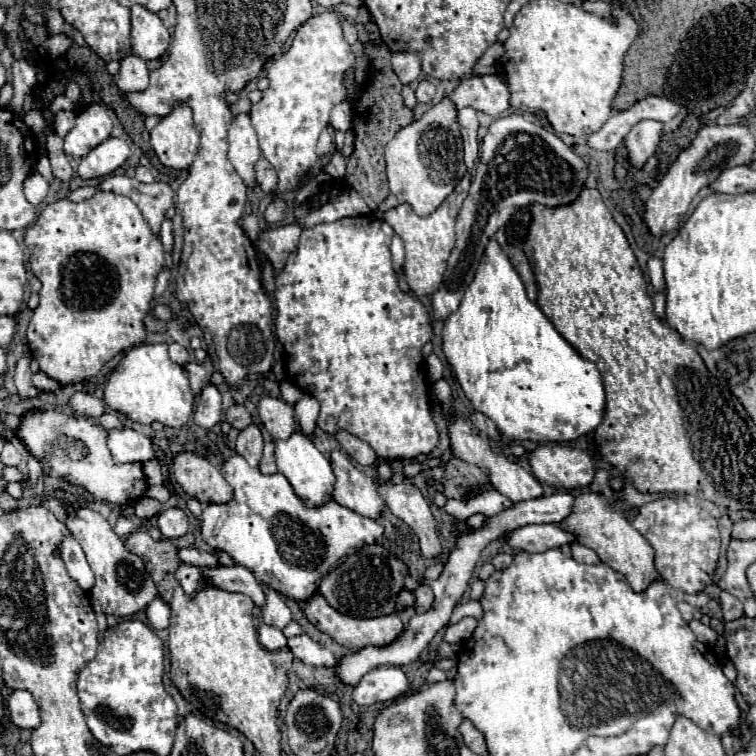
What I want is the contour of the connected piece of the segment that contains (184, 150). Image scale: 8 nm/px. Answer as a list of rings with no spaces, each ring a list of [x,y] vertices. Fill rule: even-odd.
[[[187,106],[175,108],[151,130],[151,148],[163,166],[187,170],[199,148],[199,132]]]

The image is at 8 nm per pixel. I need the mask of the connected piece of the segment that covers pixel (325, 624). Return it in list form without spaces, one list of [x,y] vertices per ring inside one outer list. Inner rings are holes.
[[[315,594],[313,598],[307,600],[305,616],[321,632],[325,632],[337,644],[347,646],[353,652],[357,652],[357,650],[361,650],[365,646],[387,646],[387,644],[395,642],[401,636],[401,632],[403,632],[403,622],[395,614],[379,616],[379,618],[351,618],[351,616],[345,616],[345,614],[339,614],[337,610],[333,610],[321,594]]]

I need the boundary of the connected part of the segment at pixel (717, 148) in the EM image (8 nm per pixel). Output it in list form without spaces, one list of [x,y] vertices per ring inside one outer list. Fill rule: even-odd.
[[[705,124],[693,144],[679,154],[679,158],[671,164],[665,178],[659,186],[651,192],[649,200],[645,202],[645,224],[653,236],[663,236],[679,228],[693,196],[709,182],[713,182],[723,168],[749,164],[753,160],[755,138],[747,130],[747,126],[721,126],[721,124]]]

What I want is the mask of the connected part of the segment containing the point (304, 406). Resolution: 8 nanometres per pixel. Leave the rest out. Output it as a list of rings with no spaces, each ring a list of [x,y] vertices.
[[[305,394],[295,404],[295,414],[297,414],[297,420],[299,420],[301,432],[305,436],[311,436],[315,432],[315,422],[317,422],[317,416],[319,416],[319,402],[313,396]]]

